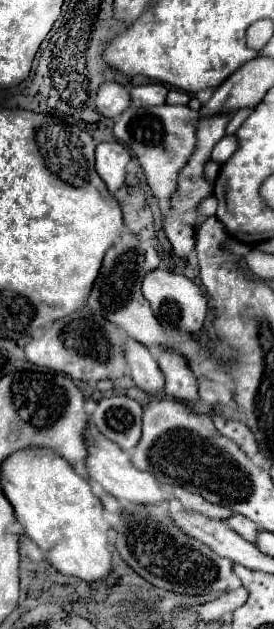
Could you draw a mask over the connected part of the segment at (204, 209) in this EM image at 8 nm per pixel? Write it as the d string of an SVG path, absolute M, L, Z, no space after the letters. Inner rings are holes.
M211 195L211 197L205 197L199 205L197 205L197 213L199 213L199 219L205 221L209 217L213 217L217 211L217 199Z

